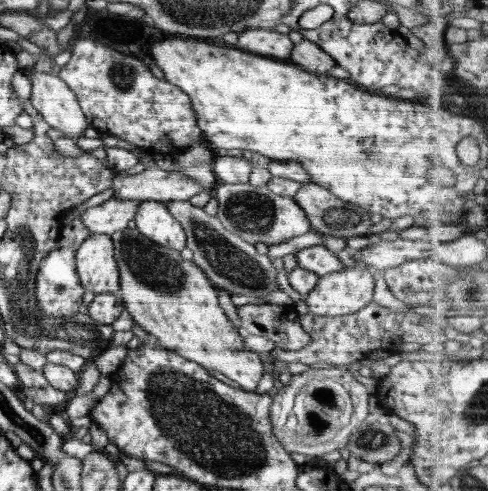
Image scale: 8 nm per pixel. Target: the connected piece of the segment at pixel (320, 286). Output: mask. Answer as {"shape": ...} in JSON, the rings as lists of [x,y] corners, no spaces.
{"shape":[[[343,268],[319,277],[315,288],[304,298],[308,310],[319,316],[345,316],[365,308],[373,301],[374,279],[369,268]]]}

